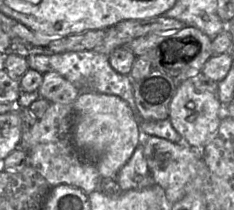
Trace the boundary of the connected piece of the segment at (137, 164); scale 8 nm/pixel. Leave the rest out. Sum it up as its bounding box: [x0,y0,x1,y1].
[116,143,154,192]

